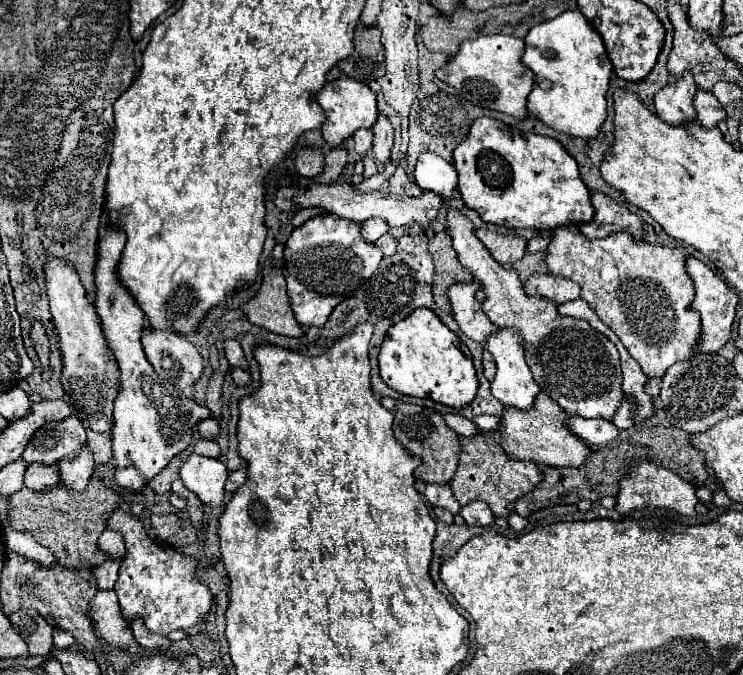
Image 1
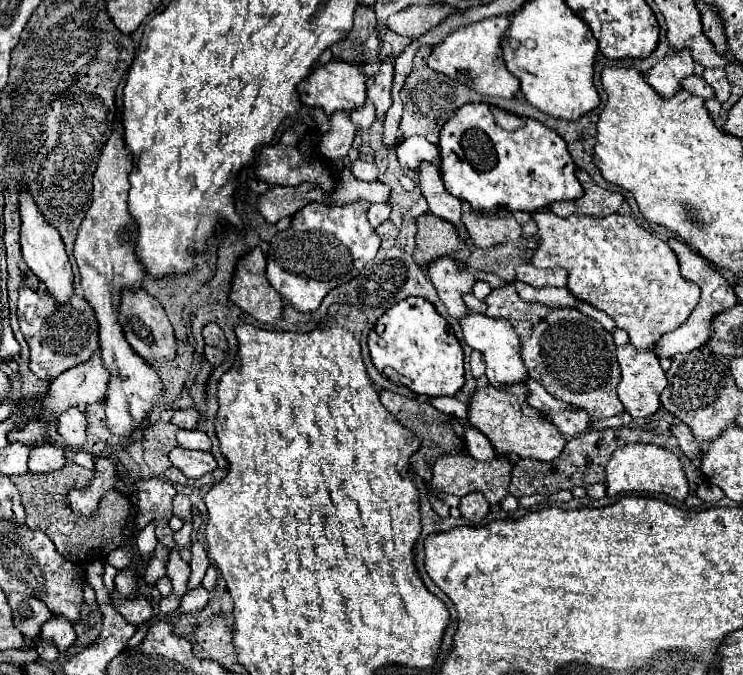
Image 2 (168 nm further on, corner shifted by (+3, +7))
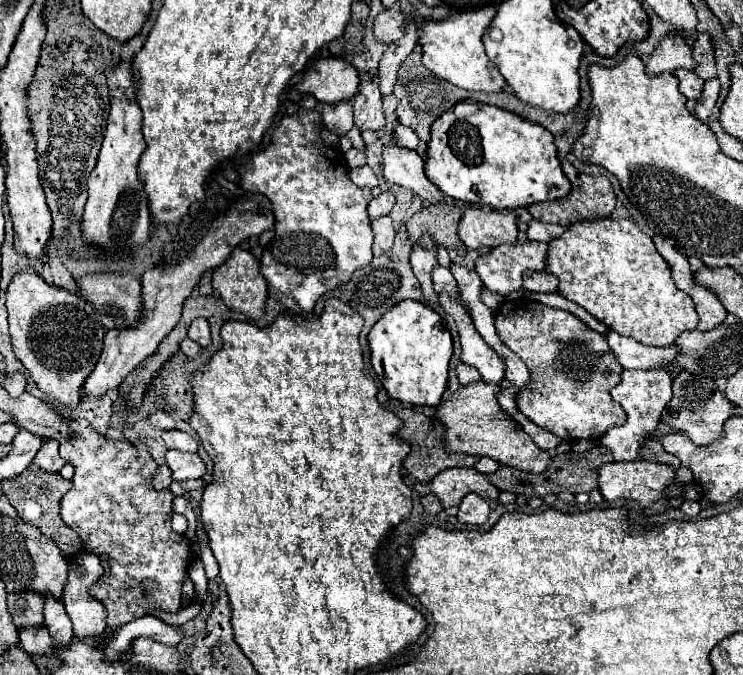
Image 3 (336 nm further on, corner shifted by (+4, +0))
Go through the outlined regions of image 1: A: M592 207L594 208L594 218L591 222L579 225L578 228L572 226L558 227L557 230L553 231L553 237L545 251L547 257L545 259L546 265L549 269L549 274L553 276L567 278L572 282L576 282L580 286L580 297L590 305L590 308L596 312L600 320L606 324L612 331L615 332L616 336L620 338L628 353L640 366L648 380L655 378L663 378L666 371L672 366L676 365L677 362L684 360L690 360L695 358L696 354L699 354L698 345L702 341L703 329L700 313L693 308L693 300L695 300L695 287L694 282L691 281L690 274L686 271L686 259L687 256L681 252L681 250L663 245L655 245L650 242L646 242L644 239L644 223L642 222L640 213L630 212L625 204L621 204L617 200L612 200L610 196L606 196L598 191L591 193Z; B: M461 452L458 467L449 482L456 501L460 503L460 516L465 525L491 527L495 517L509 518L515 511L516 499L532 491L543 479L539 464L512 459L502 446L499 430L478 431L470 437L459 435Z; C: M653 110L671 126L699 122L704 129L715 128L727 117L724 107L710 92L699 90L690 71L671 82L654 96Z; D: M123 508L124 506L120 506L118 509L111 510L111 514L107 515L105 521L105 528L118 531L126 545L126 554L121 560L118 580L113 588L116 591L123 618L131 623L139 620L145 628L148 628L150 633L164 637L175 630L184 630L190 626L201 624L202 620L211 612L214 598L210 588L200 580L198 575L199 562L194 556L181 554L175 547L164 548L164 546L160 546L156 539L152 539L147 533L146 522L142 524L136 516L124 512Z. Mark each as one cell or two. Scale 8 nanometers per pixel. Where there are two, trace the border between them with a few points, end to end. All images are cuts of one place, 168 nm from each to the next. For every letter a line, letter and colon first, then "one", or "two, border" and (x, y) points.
A: two, border (578, 228), (592, 239), (605, 237), (615, 231), (623, 231), (636, 241), (644, 241)
B: two, border (461, 507), (474, 500), (481, 500), (488, 506), (494, 517)
C: two, border (698, 88), (692, 100), (697, 121)
D: one

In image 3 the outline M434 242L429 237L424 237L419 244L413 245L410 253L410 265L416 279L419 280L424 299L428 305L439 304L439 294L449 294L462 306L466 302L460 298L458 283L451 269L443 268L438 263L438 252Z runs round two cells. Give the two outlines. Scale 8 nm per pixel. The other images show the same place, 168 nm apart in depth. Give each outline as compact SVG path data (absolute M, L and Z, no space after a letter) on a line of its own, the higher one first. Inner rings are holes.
M424 237L419 244L413 245L410 253L410 265L416 279L419 280L424 299L428 305L439 304L439 295L434 290L433 273L438 267L438 252L434 242Z
M438 265L433 273L434 290L437 294L449 294L452 299L456 300L462 306L467 307L466 302L463 302L460 298L460 291L458 289L458 283L452 274L451 269L443 268L443 266Z

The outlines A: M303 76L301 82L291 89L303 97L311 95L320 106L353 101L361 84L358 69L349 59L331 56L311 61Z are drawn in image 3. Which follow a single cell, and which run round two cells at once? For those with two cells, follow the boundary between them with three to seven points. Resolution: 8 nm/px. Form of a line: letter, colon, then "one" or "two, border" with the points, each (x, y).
A: one

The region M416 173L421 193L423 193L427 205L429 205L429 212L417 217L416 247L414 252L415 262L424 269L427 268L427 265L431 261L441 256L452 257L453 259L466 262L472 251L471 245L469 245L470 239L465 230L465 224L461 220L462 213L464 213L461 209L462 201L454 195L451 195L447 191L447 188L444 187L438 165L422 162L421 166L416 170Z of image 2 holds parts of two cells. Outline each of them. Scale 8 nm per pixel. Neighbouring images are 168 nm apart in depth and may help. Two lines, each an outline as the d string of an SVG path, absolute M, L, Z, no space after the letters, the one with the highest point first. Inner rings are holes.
M422 162L416 173L421 193L423 193L427 205L429 205L429 212L432 212L432 215L438 215L440 219L453 223L456 231L458 231L459 238L469 243L470 239L465 230L465 224L461 220L462 213L464 213L461 209L462 201L451 195L444 187L438 165Z
M428 212L417 217L416 225L414 258L420 267L427 268L431 261L441 256L467 261L471 245L459 238L453 223Z

